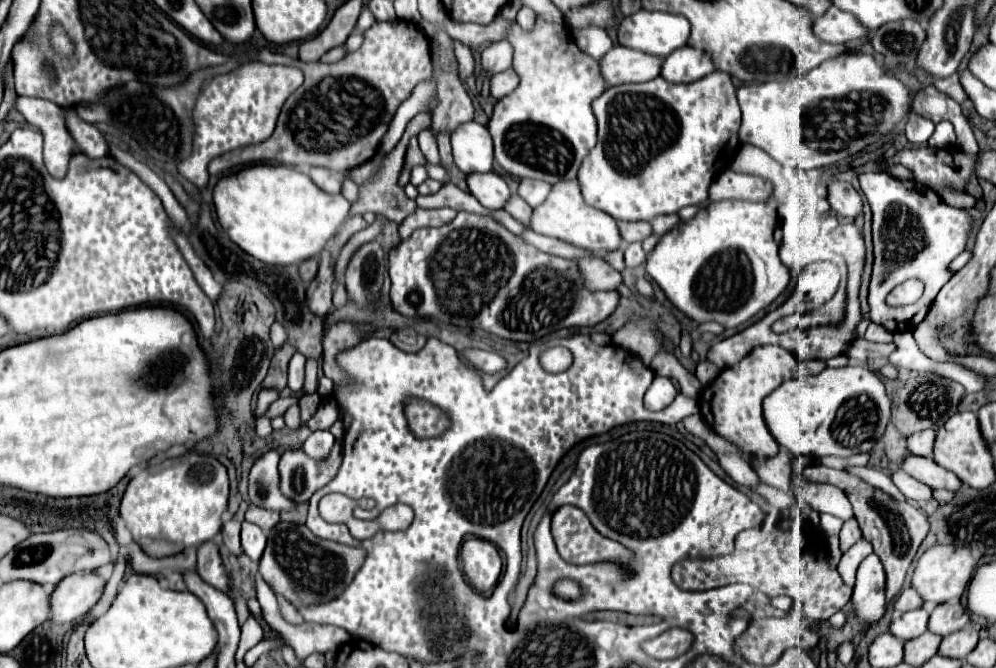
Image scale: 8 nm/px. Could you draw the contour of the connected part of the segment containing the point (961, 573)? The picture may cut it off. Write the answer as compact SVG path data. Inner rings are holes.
M933 546L919 558L911 584L923 602L933 602L933 604L943 604L949 600L960 602L960 598L973 576L975 564L977 562L971 558L969 548L965 548L965 546Z

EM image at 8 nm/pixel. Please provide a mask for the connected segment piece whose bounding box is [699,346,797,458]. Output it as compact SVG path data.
M759 346L735 366L725 368L711 386L701 390L699 394L701 416L721 438L739 446L747 454L759 458L771 458L779 452L779 446L765 426L761 402L769 392L773 392L785 380L791 380L795 376L797 376L797 358L789 350L781 346Z

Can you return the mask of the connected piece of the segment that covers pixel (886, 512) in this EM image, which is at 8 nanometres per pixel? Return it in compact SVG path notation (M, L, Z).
M815 464L815 466L805 468L805 476L811 482L825 482L825 484L839 486L847 494L847 498L853 504L853 512L855 512L855 518L859 522L863 538L867 542L871 542L873 552L881 558L881 562L885 566L885 572L887 572L887 600L893 600L899 594L901 586L903 586L907 568L911 566L911 560L913 560L919 544L923 542L923 538L929 532L927 516L921 510L913 508L911 504L899 502L899 500L891 498L889 494L885 494L883 490L863 482L859 476L849 474L847 470L833 470L833 468L827 468L823 464Z

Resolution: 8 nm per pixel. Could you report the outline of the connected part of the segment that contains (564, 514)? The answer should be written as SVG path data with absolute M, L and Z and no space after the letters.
M561 506L555 514L553 514L553 524L551 524L551 534L555 538L559 556L569 562L569 564L593 564L593 562L603 562L603 560L615 560L621 564L629 564L631 560L631 552L621 546L615 540L609 540L605 536L601 536L589 522L589 518L585 516L583 510L575 508L575 506Z

